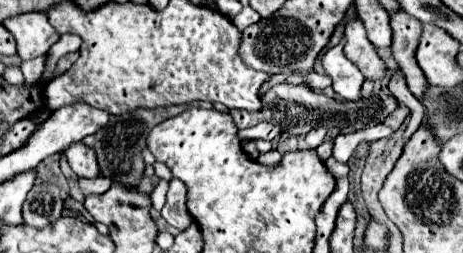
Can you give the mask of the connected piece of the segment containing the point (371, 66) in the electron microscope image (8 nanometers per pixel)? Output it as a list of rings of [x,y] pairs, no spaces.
[[[352,19],[346,23],[344,31],[344,55],[362,71],[362,75],[370,81],[380,83],[386,75],[386,63],[378,57],[374,45],[366,39],[366,31],[360,19]]]

